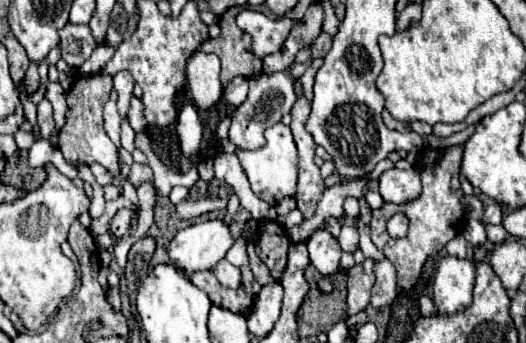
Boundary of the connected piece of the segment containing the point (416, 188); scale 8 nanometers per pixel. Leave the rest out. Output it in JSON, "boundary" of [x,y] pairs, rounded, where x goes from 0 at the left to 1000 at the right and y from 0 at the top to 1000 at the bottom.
{"boundary":[[[789,487],[740,493],[721,516],[721,557],[736,592],[766,598],[800,563],[800,504]]]}

